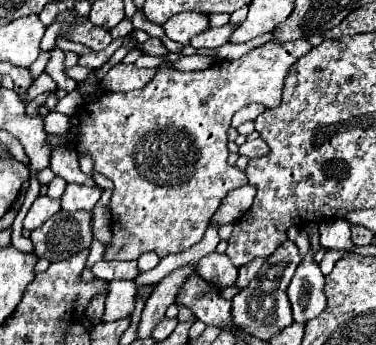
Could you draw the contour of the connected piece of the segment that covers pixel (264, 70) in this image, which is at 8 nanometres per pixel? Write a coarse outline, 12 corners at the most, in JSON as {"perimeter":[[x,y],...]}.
{"perimeter":[[307,39],[85,99],[75,145],[115,185],[103,259],[201,241],[247,183],[227,131],[277,107]]}

